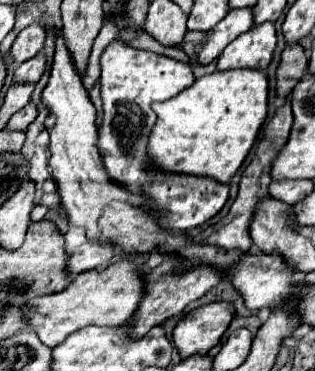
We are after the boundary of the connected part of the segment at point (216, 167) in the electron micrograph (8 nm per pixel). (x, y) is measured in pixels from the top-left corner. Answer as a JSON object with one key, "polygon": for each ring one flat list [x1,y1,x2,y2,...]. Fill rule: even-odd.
{"polygon":[[259,69,215,71,165,103,155,103,157,123,149,135,151,165,171,173,207,175,227,183,249,155,267,119,269,77]]}

